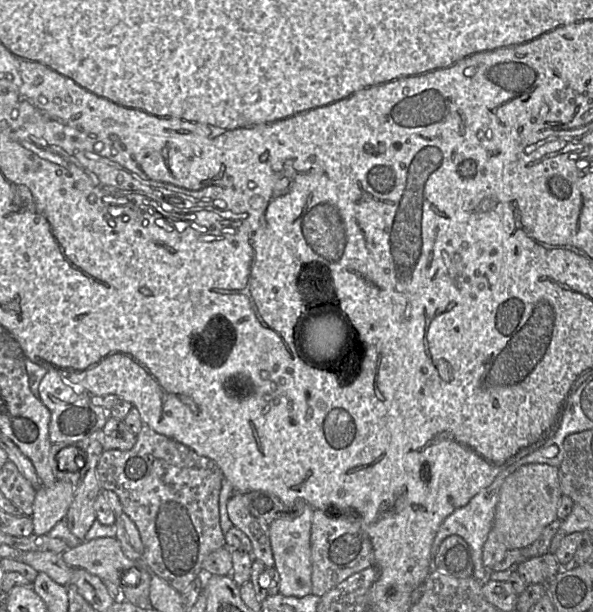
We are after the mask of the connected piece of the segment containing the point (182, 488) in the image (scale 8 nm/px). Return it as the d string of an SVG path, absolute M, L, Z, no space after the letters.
M143 424L136 435L136 443L130 450L103 451L96 472L101 488L117 494L123 512L136 525L143 544L143 563L152 575L160 577L180 593L186 591L195 579L204 574L202 564L205 558L225 547L225 534L220 527L219 512L219 496L224 476L213 460L198 455L182 443Z

